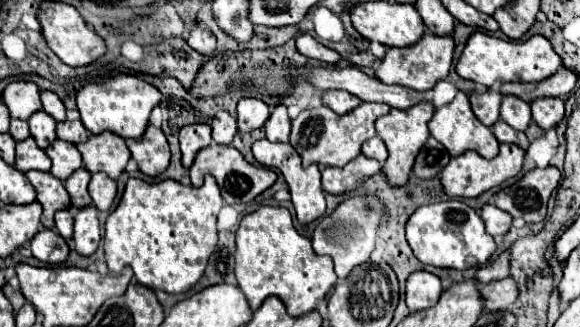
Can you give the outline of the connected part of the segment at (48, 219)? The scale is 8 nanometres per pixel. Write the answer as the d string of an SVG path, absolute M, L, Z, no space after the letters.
M30 170L26 178L32 182L36 190L36 200L42 204L42 224L44 228L54 228L54 214L58 210L70 208L68 204L68 192L62 184L62 180L54 178L50 172L38 172Z

